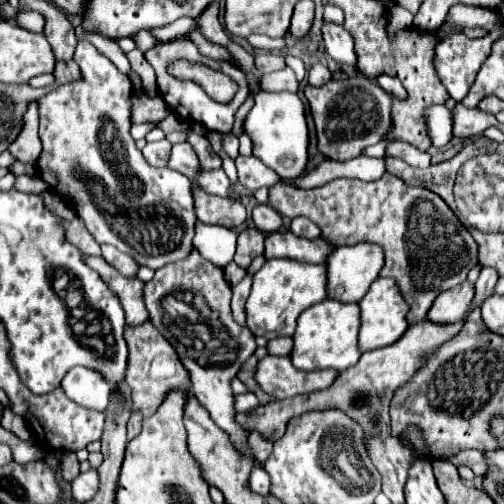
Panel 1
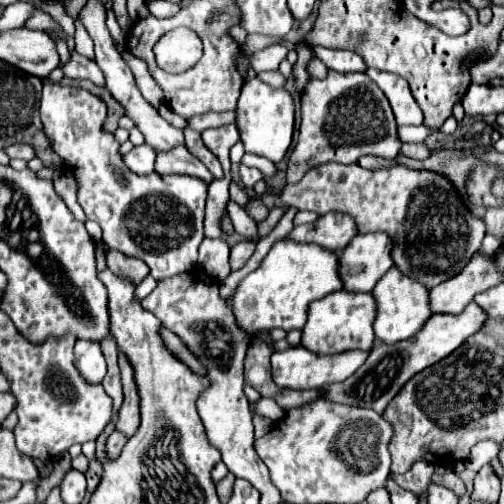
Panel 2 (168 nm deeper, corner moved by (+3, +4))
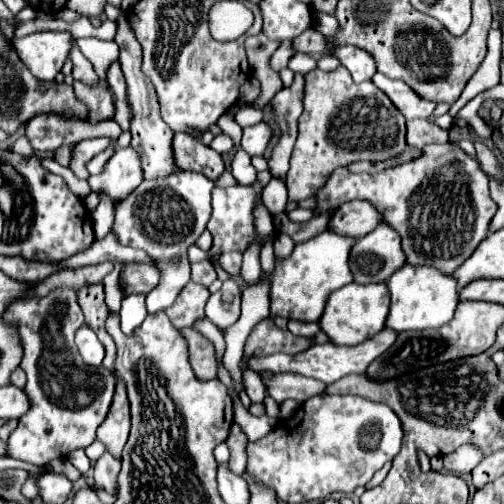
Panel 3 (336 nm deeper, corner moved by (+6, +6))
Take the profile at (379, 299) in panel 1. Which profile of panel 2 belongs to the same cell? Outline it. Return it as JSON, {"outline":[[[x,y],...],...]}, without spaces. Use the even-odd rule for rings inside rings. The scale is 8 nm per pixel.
{"outline":[[[396,266],[390,268],[380,278],[380,282],[376,282],[372,296],[376,302],[374,334],[376,334],[376,340],[380,340],[384,344],[394,344],[394,342],[412,338],[412,334],[416,334],[416,330],[420,330],[420,326],[424,326],[424,322],[432,314],[428,308],[428,288],[424,288],[420,282],[412,282],[412,278],[400,274],[400,270],[396,270]]]}

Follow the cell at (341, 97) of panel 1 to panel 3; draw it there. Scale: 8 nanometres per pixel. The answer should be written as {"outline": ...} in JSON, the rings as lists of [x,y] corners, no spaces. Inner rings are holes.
{"outline":[[[343,66],[333,72],[317,68],[305,76],[303,114],[297,120],[297,128],[299,134],[291,156],[291,170],[285,178],[289,200],[297,202],[315,196],[335,168],[357,160],[381,162],[407,150],[405,118],[401,112],[373,82],[355,84]]]}

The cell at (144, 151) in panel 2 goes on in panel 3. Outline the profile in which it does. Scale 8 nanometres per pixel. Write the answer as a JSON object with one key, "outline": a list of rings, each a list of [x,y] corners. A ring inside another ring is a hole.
{"outline":[[[117,148],[103,172],[89,176],[91,190],[105,194],[113,204],[123,202],[141,182],[141,162],[137,160],[135,152],[131,152],[131,148]]]}

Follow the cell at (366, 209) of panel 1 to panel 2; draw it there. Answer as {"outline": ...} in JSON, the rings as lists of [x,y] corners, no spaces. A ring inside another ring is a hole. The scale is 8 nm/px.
{"outline":[[[328,162],[308,170],[308,174],[298,184],[286,184],[276,196],[286,208],[294,206],[296,210],[312,210],[318,216],[324,216],[328,212],[348,214],[354,218],[358,234],[366,234],[366,232],[388,234],[392,238],[394,266],[404,276],[410,276],[412,280],[422,282],[428,288],[434,288],[440,282],[454,278],[478,252],[486,234],[484,224],[468,212],[458,192],[452,188],[452,184],[444,176],[428,172],[428,170],[410,170],[404,166],[364,170],[358,164]]]}

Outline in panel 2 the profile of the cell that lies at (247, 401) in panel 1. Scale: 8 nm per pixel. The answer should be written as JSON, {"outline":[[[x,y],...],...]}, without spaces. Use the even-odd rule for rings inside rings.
{"outline":[[[260,398],[260,400],[252,402],[250,410],[252,410],[252,414],[262,414],[264,418],[270,418],[272,422],[284,418],[284,410],[272,398]]]}

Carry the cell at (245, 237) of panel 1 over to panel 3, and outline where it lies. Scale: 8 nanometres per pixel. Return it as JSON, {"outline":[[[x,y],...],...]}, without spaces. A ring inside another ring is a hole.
{"outline":[[[227,252],[223,254],[217,264],[231,276],[231,278],[237,278],[239,272],[241,272],[241,254],[239,252]]]}

